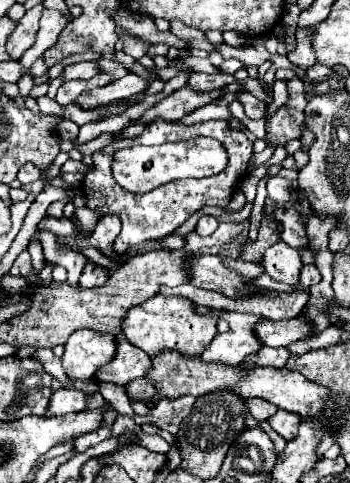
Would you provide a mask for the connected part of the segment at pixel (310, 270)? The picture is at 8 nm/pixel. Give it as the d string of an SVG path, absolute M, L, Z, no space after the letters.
M310 263L310 265L304 265L304 269L302 269L302 273L300 273L300 285L302 287L310 287L310 285L314 285L314 283L318 283L320 281L320 273L318 273L318 269L316 269L316 265L314 263Z

